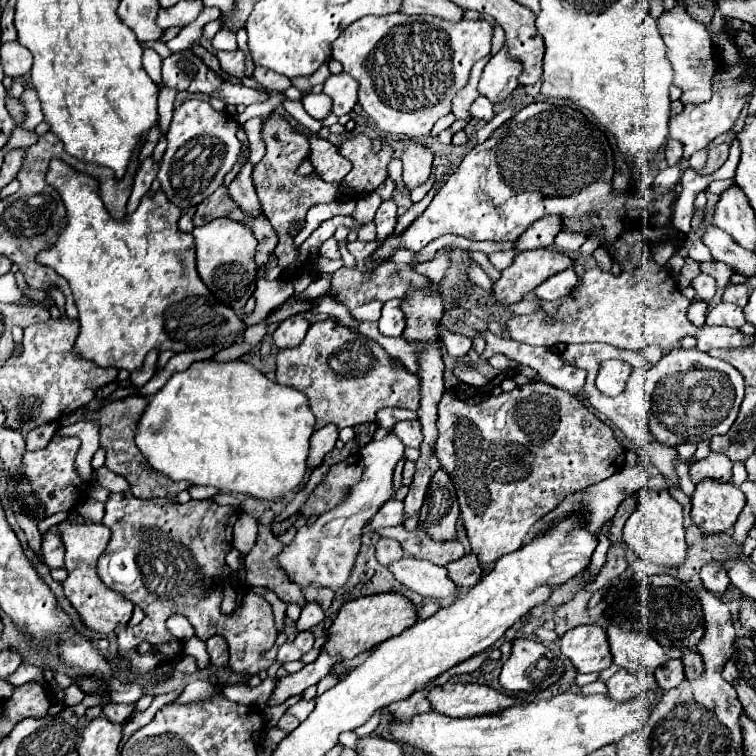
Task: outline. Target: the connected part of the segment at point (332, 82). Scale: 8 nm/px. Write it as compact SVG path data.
M346 72L330 74L324 82L324 94L332 98L332 114L344 116L356 106L356 80Z

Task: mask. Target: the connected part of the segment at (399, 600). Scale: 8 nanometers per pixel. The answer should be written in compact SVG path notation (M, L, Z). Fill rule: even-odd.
M396 592L372 594L372 596L364 596L364 598L356 598L352 602L346 602L340 608L338 618L334 620L334 624L328 630L330 638L324 646L324 652L318 656L318 660L312 664L306 664L296 674L288 674L288 676L280 678L276 688L272 690L266 706L276 706L276 704L282 704L284 700L288 700L290 696L302 694L308 686L318 684L336 662L352 660L354 656L372 650L376 644L392 638L392 636L398 636L400 632L412 628L416 624L416 618L418 618L418 608L410 602L410 598L406 598L404 594L396 594Z

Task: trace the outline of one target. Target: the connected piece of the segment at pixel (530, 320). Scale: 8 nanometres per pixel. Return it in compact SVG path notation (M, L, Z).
M648 260L648 262L642 262L634 270L622 270L620 276L614 276L612 272L604 272L600 268L592 268L582 276L582 282L576 288L576 292L560 302L554 316L548 316L544 310L536 310L536 312L526 314L526 316L512 316L504 324L504 328L512 340L524 342L524 344L554 346L558 342L562 342L562 344L604 342L604 344L612 344L616 348L634 350L634 352L642 350L646 346L658 346L658 348L666 350L666 348L674 346L676 342L680 342L688 334L696 336L697 348L700 348L702 352L708 352L710 348L738 348L738 346L748 346L754 342L754 336L744 336L736 328L720 328L720 326L694 328L686 318L688 306L690 306L690 300L686 296L682 296L672 274L666 268L658 266L656 262Z

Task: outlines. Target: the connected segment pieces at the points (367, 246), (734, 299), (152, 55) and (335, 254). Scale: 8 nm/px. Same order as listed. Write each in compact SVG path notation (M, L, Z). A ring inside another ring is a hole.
M354 240L354 242L348 242L348 252L356 258L356 261L362 261L370 257L377 248L377 241L361 242L360 240Z
M730 284L730 286L726 288L722 300L724 300L724 302L732 302L732 304L744 308L746 302L748 302L748 296L750 296L750 288L748 288L746 284Z
M144 48L144 58L142 60L144 60L144 70L148 72L148 76L154 82L160 82L160 66L162 66L160 56L152 48Z
M328 238L328 240L320 246L320 256L324 256L324 258L332 258L332 260L340 258L340 252L338 252L338 242L336 242L334 238Z

